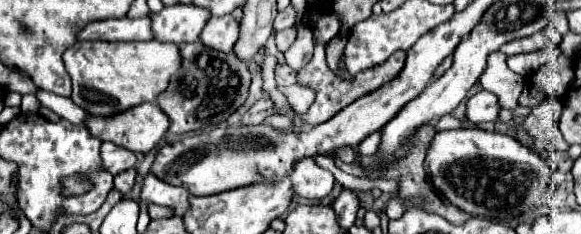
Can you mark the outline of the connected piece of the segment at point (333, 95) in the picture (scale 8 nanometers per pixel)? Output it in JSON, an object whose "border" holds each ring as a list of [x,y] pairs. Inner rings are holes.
{"border":[[[315,45],[311,61],[303,67],[301,71],[297,72],[297,83],[317,90],[317,97],[315,97],[315,101],[307,113],[299,113],[299,119],[301,119],[305,125],[311,125],[311,127],[329,121],[333,115],[337,115],[343,107],[351,105],[355,99],[359,99],[359,97],[363,97],[363,95],[369,95],[369,93],[373,93],[375,89],[379,89],[379,87],[383,87],[385,83],[389,83],[391,79],[395,79],[395,77],[401,73],[401,69],[403,69],[405,59],[405,51],[395,51],[385,63],[381,63],[381,65],[377,65],[377,67],[371,67],[371,69],[367,69],[367,71],[361,71],[361,73],[357,73],[353,79],[343,81],[343,79],[337,79],[337,75],[327,67],[325,45]]]}

